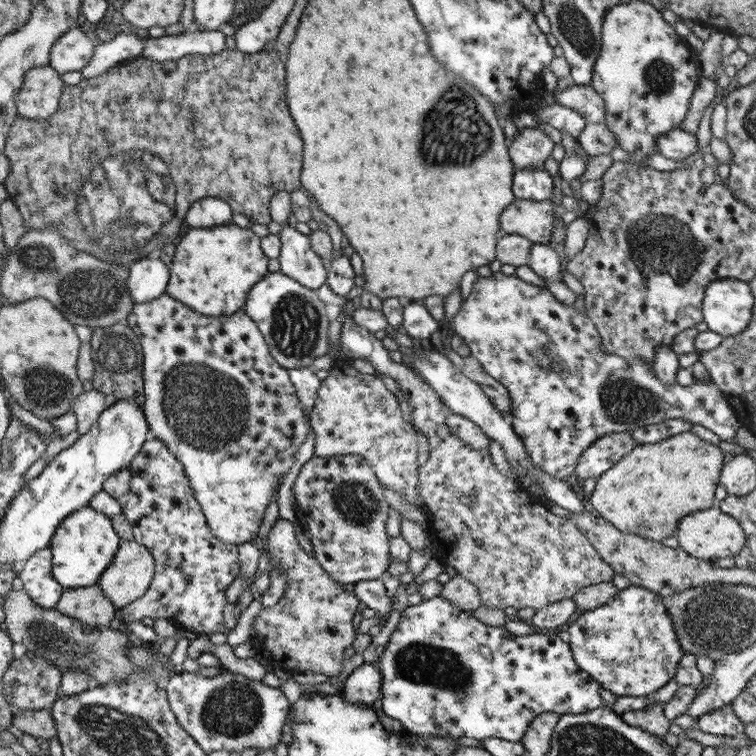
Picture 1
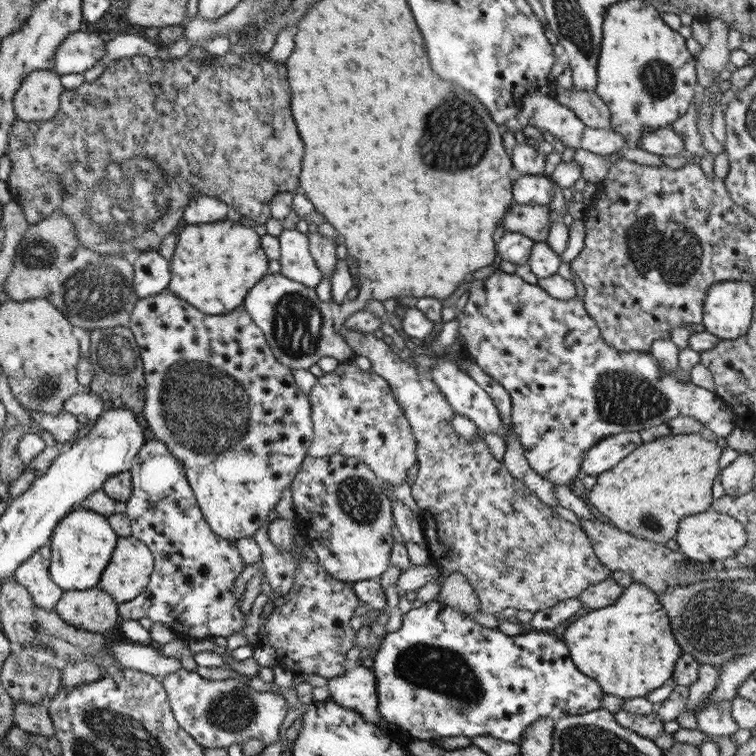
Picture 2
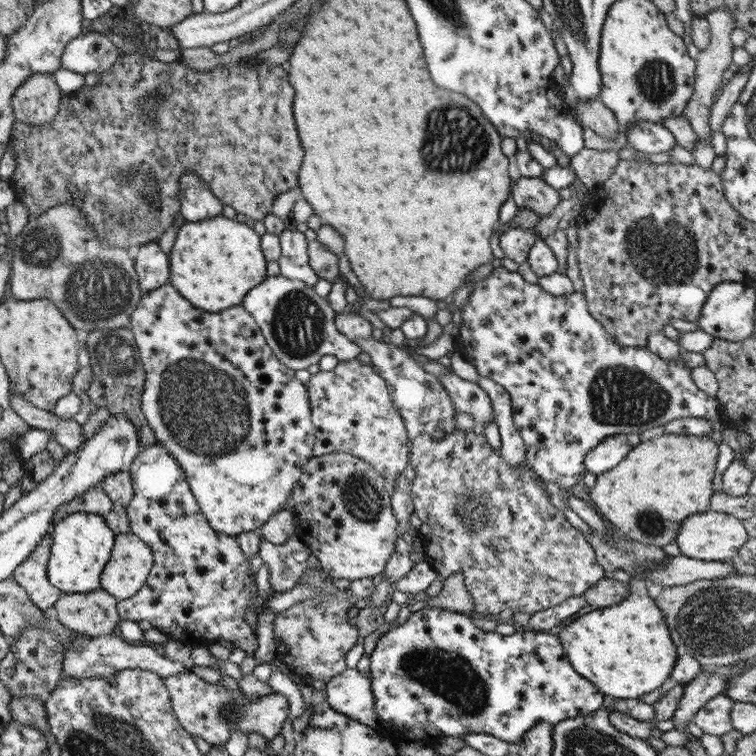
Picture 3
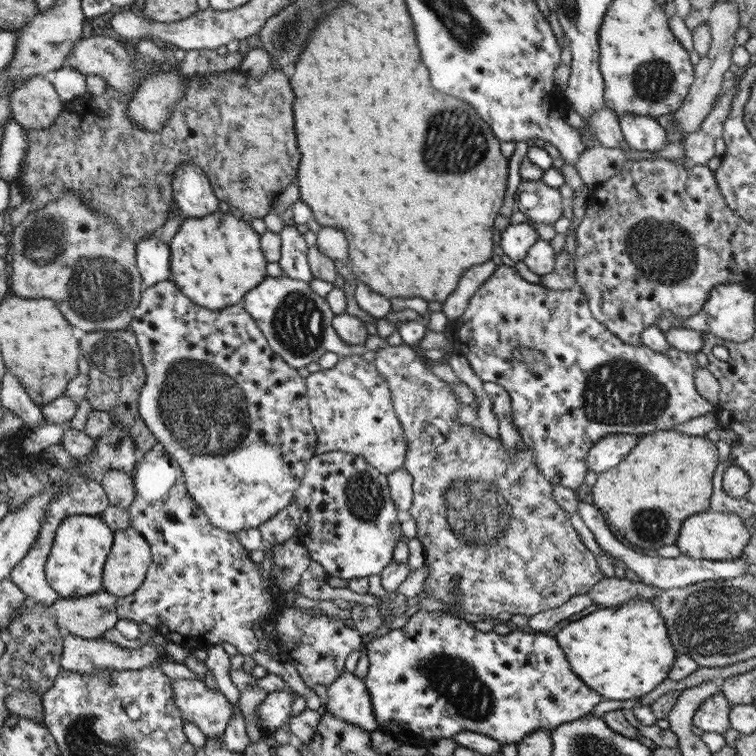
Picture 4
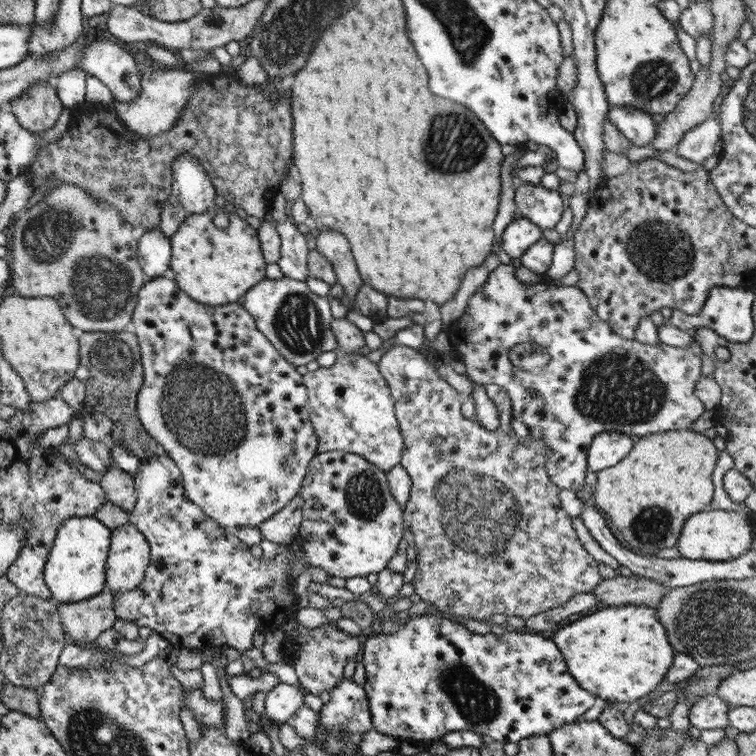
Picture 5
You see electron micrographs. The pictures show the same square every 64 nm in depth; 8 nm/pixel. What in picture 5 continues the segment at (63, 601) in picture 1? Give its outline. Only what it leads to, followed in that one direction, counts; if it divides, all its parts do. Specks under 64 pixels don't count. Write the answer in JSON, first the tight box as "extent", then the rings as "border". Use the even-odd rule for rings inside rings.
{"extent":[57,591,119,641],"border":[[[108,591],[78,602],[59,603],[57,610],[65,634],[75,641],[95,641],[119,619],[114,610],[114,594]]]}

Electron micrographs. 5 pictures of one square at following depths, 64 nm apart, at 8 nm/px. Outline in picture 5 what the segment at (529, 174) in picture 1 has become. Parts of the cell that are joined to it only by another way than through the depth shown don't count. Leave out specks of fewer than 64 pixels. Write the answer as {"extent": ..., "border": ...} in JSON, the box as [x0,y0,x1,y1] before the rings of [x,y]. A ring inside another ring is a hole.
{"extent":[516,184,565,230],"border":[[[540,184],[520,185],[516,202],[522,216],[531,220],[542,230],[556,227],[565,210],[559,191],[546,189]]]}

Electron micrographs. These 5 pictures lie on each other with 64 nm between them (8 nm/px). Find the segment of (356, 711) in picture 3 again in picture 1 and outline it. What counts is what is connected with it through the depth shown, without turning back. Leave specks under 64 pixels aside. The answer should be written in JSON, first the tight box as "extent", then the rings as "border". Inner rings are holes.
{"extent":[340,663,382,705],"border":[[[363,663],[355,668],[341,686],[340,695],[350,703],[372,705],[381,696],[382,673],[376,663]]]}

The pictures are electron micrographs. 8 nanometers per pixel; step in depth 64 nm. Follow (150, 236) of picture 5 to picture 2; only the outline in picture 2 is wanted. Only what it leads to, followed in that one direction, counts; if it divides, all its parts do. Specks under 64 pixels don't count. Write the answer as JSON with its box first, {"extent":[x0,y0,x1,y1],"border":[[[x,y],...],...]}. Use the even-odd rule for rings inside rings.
{"extent":[132,250,172,299],"border":[[[144,250],[132,262],[134,272],[134,290],[139,299],[154,296],[167,288],[172,274],[168,268],[168,260],[160,254],[160,250]]]}

